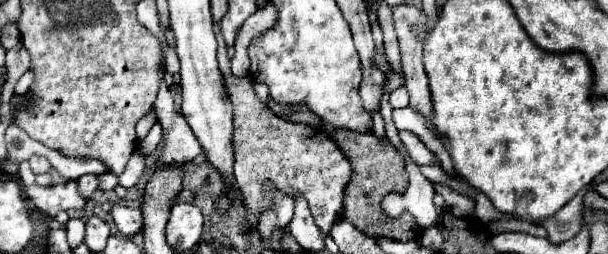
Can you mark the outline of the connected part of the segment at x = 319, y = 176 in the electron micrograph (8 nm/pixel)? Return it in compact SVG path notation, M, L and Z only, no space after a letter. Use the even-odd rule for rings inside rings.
M218 23L214 25L216 41L218 41L218 65L222 75L226 77L230 99L234 105L234 177L238 189L242 191L244 201L248 201L250 211L260 217L264 209L260 185L264 181L274 181L276 187L288 197L294 193L304 195L314 215L316 225L322 233L330 233L330 227L342 219L342 195L346 181L352 175L352 167L336 143L326 137L326 133L318 127L308 127L302 123L290 123L270 109L266 109L250 83L248 77L238 79L230 71L230 57L226 53L226 43L220 35Z

